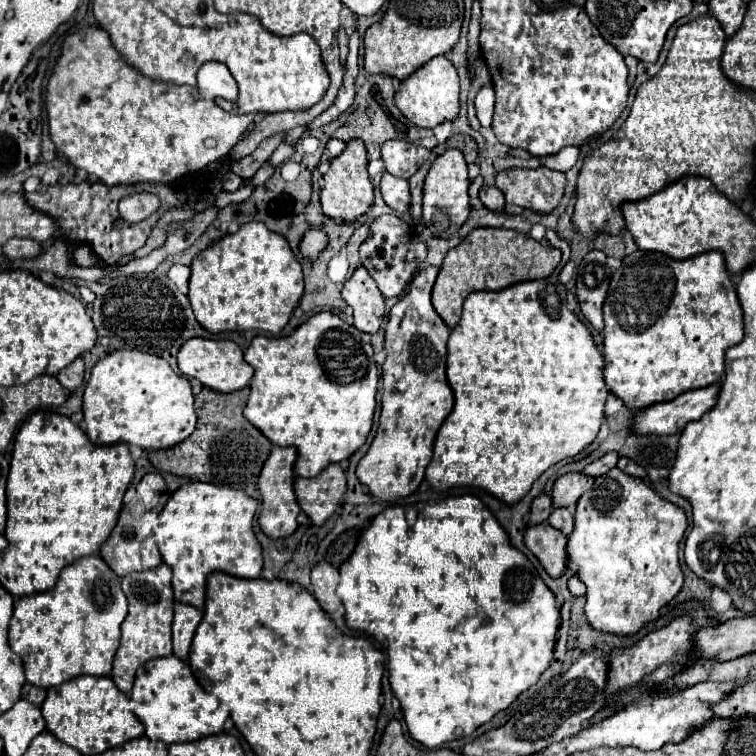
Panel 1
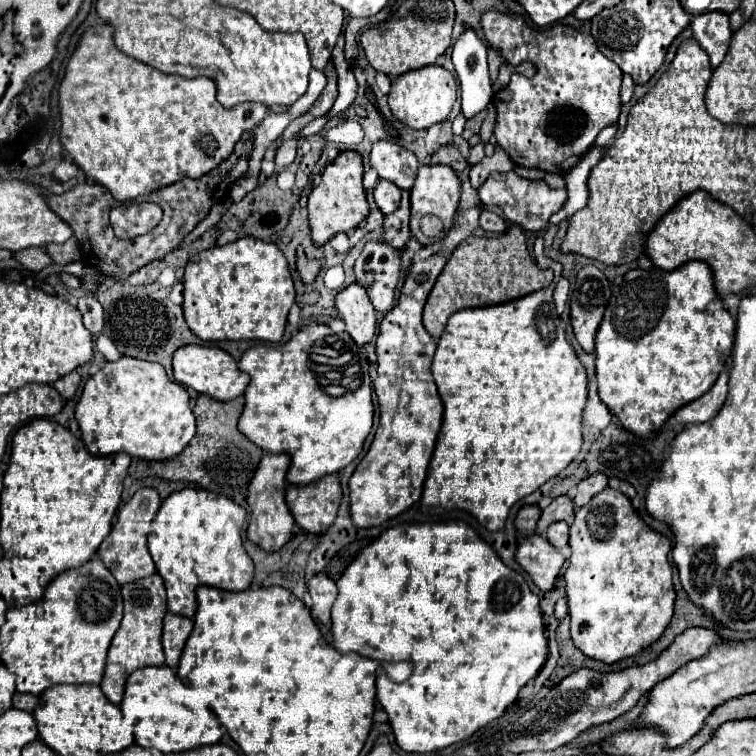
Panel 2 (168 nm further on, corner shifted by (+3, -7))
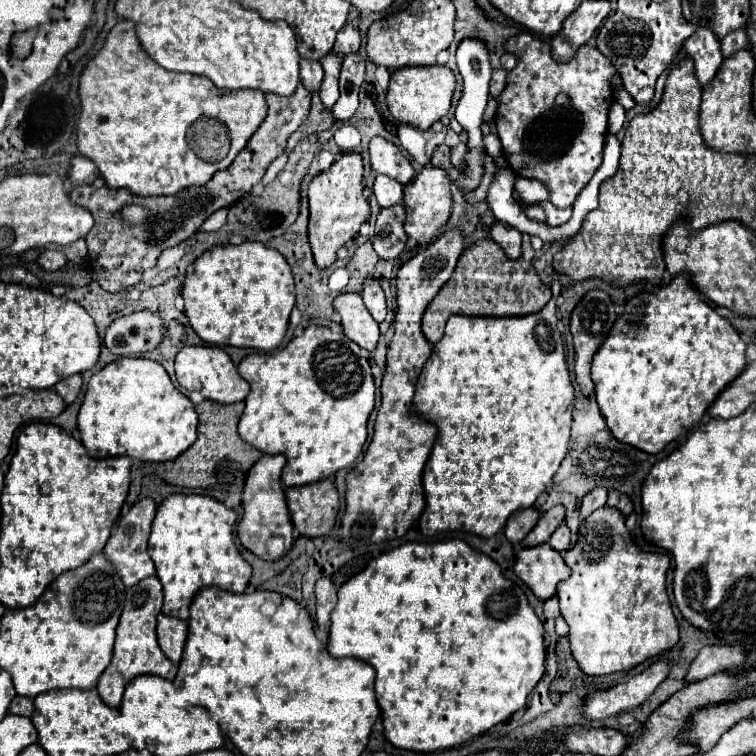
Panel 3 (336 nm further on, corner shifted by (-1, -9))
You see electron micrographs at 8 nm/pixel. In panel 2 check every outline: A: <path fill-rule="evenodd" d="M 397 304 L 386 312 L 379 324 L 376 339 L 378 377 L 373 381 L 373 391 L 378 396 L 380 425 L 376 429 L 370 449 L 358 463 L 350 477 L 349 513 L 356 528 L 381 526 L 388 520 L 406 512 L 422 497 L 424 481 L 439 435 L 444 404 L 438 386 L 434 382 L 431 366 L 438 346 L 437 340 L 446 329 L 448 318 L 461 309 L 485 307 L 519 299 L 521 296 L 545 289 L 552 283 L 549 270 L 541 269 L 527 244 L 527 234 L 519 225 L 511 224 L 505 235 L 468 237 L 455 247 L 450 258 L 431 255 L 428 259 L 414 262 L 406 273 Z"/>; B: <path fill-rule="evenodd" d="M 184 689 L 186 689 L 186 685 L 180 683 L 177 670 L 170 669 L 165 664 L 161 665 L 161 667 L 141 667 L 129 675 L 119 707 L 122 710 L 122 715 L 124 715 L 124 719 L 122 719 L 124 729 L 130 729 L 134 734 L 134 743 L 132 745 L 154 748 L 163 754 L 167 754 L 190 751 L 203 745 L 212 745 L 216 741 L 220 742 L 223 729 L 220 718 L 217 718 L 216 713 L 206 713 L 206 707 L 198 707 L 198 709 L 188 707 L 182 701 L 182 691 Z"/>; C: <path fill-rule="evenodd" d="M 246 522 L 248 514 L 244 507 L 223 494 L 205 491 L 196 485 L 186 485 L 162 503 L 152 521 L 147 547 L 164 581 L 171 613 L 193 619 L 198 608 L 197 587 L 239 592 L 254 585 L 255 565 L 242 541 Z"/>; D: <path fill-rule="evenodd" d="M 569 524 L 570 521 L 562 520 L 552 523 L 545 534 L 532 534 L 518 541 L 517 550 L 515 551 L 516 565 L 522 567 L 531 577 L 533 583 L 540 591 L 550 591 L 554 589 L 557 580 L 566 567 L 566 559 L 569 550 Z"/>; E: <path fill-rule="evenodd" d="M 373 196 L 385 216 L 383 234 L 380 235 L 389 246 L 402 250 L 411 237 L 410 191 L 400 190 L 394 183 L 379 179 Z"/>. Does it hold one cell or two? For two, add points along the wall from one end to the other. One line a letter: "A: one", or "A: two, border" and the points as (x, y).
A: two, border (447, 258), (445, 265), (435, 278), (422, 310), (423, 326), (437, 339)
B: one
C: one
D: two, border (544, 535), (550, 543), (566, 555)
E: two, border (401, 190), (400, 199), (395, 209), (389, 214), (384, 215)

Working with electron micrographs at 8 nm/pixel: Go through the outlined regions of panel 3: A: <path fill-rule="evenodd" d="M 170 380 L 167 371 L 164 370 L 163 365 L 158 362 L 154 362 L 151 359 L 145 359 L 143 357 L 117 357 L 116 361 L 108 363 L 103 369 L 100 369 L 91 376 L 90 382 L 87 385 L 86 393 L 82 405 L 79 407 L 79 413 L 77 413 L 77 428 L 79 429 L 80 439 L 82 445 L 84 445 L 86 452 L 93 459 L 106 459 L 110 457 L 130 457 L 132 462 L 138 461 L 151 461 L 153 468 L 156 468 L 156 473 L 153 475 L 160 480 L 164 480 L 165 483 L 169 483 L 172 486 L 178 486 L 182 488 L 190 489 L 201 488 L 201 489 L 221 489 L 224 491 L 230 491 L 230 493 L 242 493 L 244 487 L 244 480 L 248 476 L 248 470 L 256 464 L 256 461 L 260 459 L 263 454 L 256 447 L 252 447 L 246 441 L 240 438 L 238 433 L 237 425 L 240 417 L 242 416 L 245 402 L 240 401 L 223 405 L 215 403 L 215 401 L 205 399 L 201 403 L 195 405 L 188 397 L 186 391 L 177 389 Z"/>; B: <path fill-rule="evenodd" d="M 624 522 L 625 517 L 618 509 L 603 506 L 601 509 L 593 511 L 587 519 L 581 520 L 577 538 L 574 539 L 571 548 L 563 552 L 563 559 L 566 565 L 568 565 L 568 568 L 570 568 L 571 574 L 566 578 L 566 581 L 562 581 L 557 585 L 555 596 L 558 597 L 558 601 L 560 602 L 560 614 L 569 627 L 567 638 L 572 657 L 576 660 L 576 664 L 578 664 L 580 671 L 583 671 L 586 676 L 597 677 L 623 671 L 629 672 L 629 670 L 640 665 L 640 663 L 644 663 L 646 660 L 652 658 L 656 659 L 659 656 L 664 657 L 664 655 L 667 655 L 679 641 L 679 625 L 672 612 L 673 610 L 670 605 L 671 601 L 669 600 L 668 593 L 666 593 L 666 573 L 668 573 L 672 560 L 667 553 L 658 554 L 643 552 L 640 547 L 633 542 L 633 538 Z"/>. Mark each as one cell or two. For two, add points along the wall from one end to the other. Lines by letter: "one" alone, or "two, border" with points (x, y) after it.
A: two, border (195, 405), (194, 410), (198, 420), (196, 438), (174, 458), (153, 464)
B: one

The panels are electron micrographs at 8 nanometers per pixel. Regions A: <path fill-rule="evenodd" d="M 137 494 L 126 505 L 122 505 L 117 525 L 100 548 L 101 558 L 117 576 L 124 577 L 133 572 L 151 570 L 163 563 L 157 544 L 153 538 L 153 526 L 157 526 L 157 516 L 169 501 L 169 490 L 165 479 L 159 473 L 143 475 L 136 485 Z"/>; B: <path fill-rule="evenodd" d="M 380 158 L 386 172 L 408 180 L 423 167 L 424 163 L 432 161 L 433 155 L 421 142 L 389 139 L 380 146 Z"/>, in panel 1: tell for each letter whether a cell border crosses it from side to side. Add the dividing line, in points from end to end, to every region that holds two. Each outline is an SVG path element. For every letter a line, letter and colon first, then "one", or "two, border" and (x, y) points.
A: one
B: one

